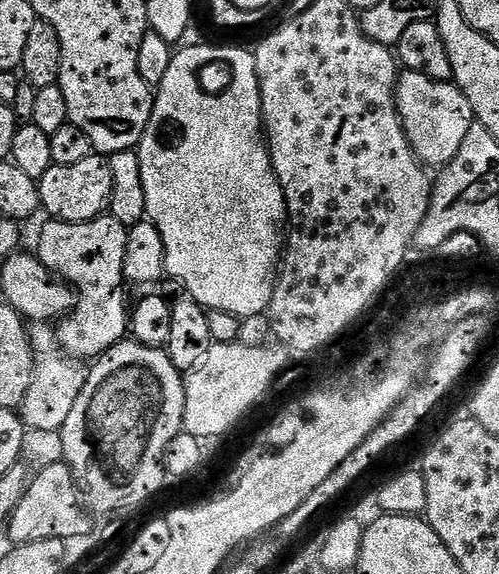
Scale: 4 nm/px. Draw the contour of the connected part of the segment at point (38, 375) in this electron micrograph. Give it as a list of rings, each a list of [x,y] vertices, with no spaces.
[[[32,322],[29,325],[29,342],[33,349],[33,382],[31,387],[27,387],[27,395],[19,410],[21,422],[26,430],[59,431],[63,423],[67,423],[67,415],[71,415],[71,407],[75,407],[79,391],[83,391],[86,370],[80,369],[76,360],[61,361],[63,350],[58,343],[56,328],[50,322]]]

